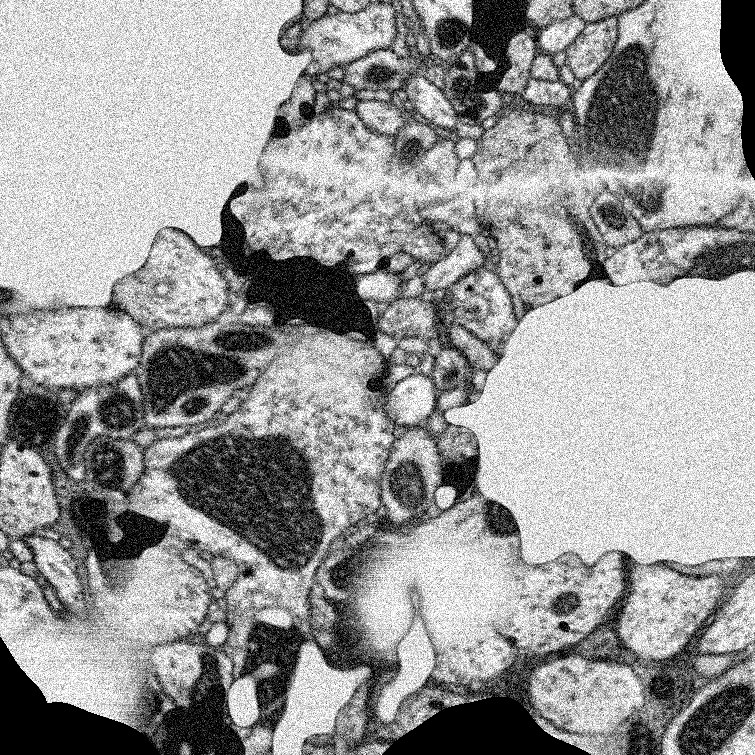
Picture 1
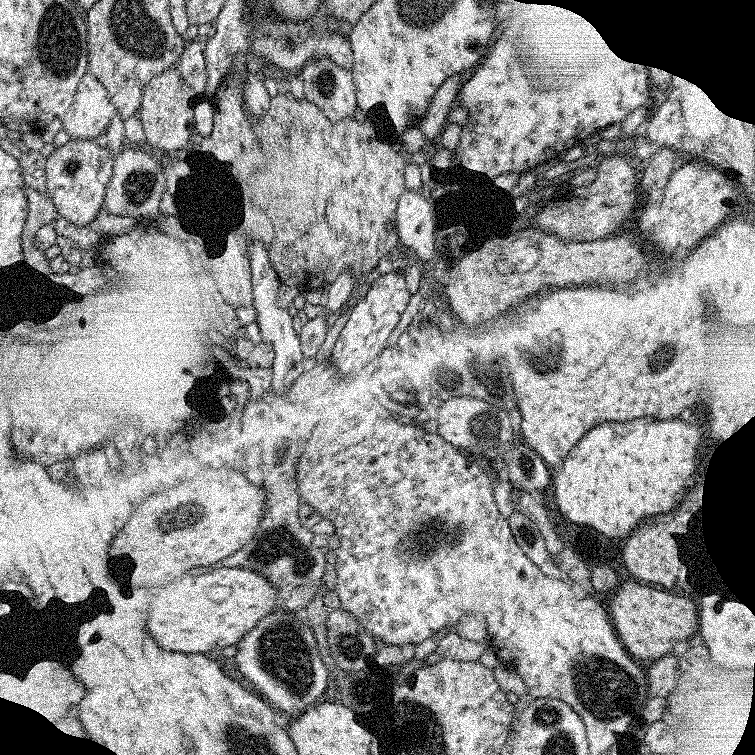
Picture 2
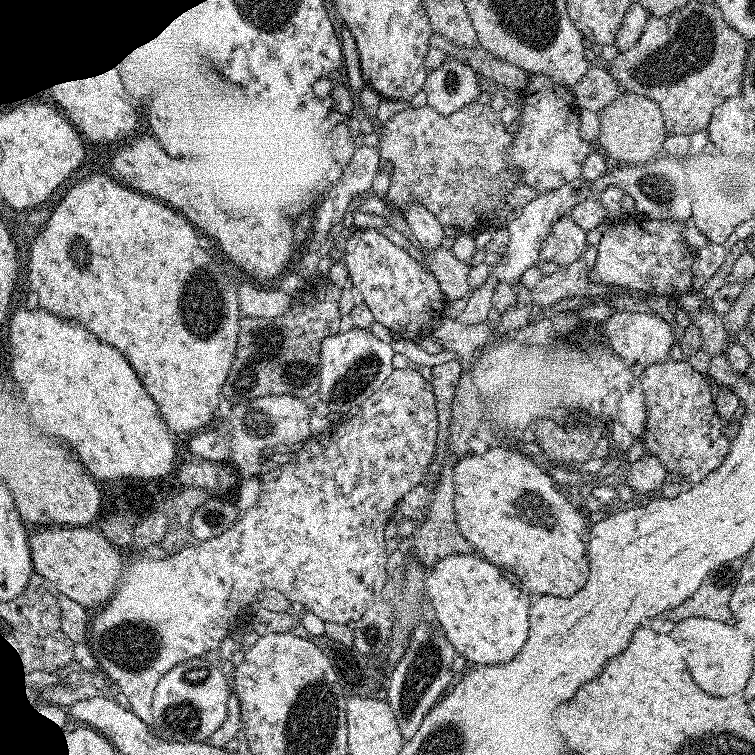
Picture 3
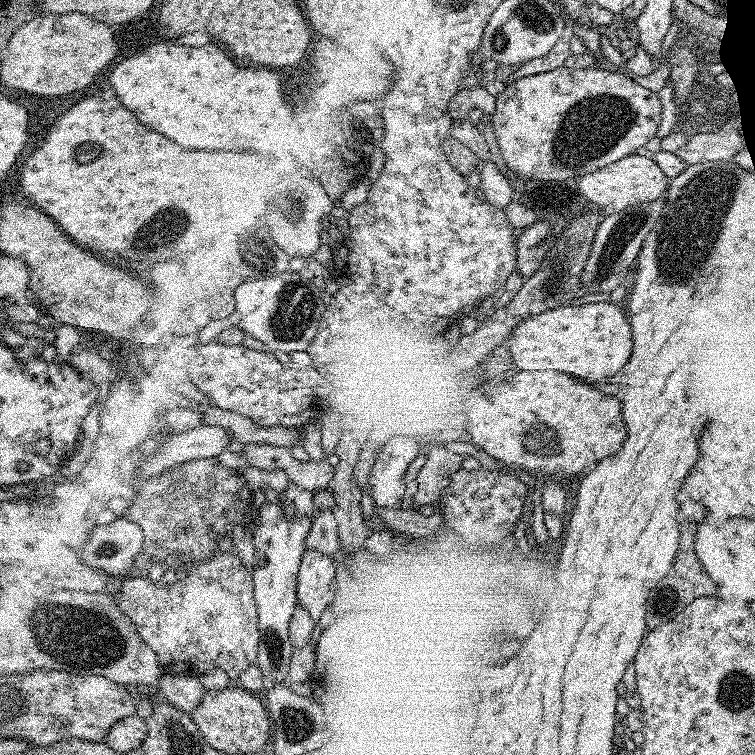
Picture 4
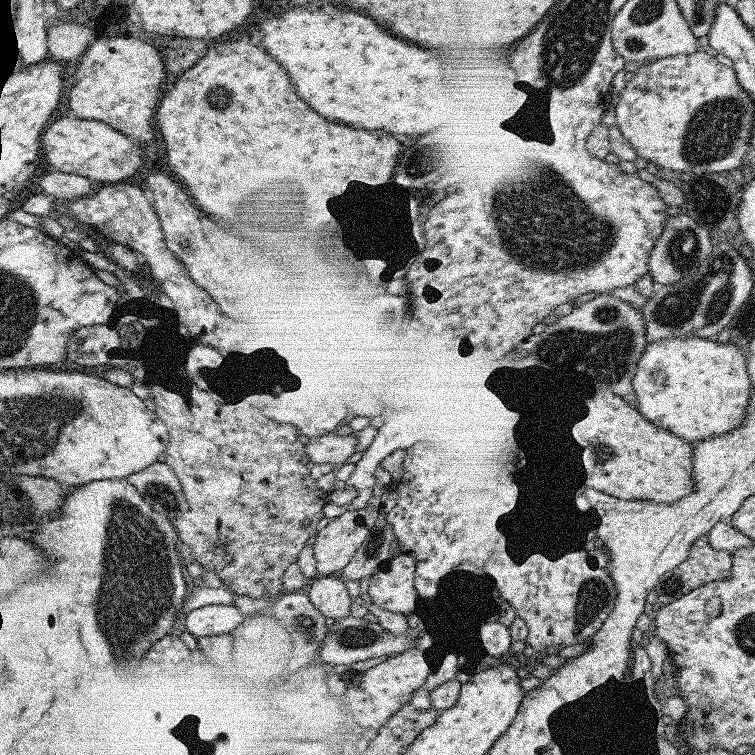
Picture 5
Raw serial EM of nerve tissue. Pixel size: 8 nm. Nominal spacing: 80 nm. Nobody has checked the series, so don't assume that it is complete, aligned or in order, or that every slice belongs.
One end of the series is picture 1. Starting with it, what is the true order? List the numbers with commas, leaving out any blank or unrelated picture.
1, 5, 2, 3, 4

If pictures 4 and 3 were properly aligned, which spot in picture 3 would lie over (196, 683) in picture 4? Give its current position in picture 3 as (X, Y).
(585, 104)

